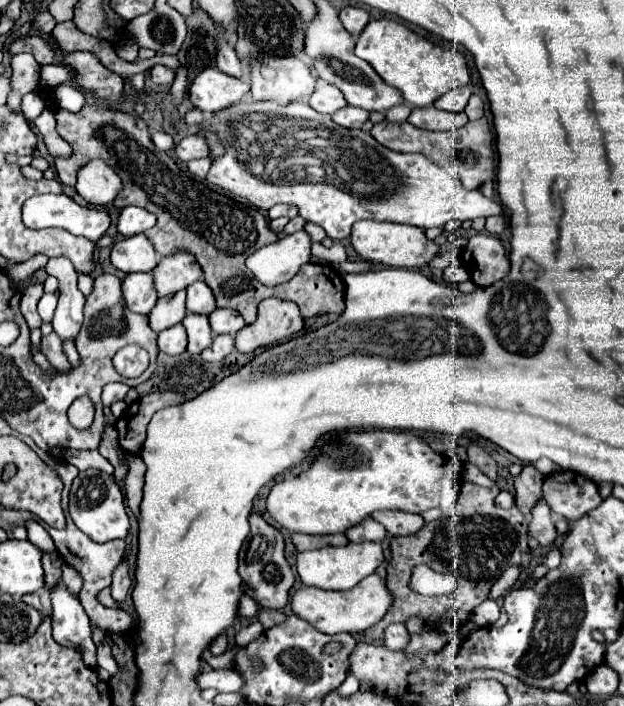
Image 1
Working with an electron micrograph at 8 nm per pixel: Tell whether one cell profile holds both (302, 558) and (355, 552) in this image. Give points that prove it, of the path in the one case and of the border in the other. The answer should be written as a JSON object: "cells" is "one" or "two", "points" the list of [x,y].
{"cells":"one","points":[[315,569],[332,566]]}

